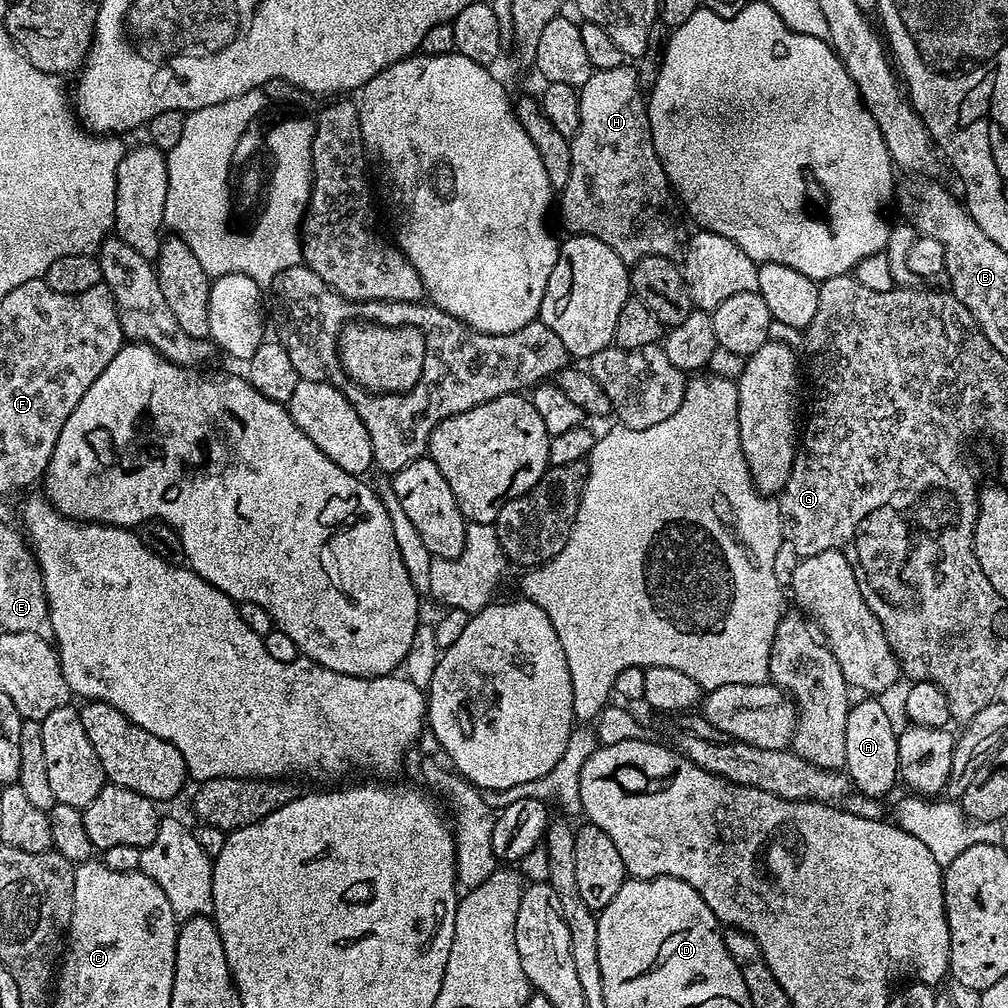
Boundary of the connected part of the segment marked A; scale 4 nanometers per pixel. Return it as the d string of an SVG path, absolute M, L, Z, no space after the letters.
M860 698L851 705L846 718L846 762L844 768L851 787L862 797L879 798L898 784L898 728L892 725L892 716L876 698Z

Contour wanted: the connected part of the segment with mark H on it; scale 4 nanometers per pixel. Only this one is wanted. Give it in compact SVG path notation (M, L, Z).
M625 62L614 66L614 70L593 71L592 77L579 89L579 94L580 125L570 140L570 182L566 182L558 196L560 216L569 228L567 231L606 242L606 246L610 246L610 250L614 250L614 254L618 254L618 258L622 258L622 262L629 266L647 256L683 261L684 245L688 243L690 228L684 225L685 217L678 207L677 197L668 182L668 175L664 173L662 162L654 150L648 101L645 93L640 90L635 67Z

